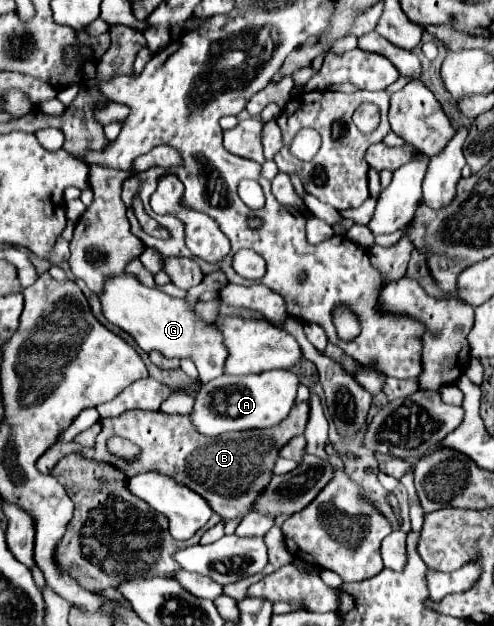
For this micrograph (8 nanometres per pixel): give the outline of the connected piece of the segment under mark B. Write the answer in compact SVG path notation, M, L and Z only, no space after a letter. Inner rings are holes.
M301 402L293 406L293 410L285 420L281 420L277 426L271 426L267 430L241 430L241 432L225 432L219 436L203 436L195 430L189 416L129 410L117 418L103 418L103 430L97 436L97 444L93 450L81 448L79 444L53 444L37 460L37 468L39 472L49 474L57 464L57 460L61 460L61 456L69 452L81 452L87 458L115 464L121 472L127 474L127 478L133 478L135 474L149 472L149 470L165 472L167 476L173 476L183 484L189 484L189 488L193 488L195 492L201 492L201 496L209 500L209 506L221 518L225 520L243 518L253 508L255 500L269 486L279 450L291 438L303 434L307 416L309 416L309 406L307 402ZM113 436L121 436L125 440L131 440L135 446L139 446L141 452L135 456L135 460L119 458L107 450L107 440Z

